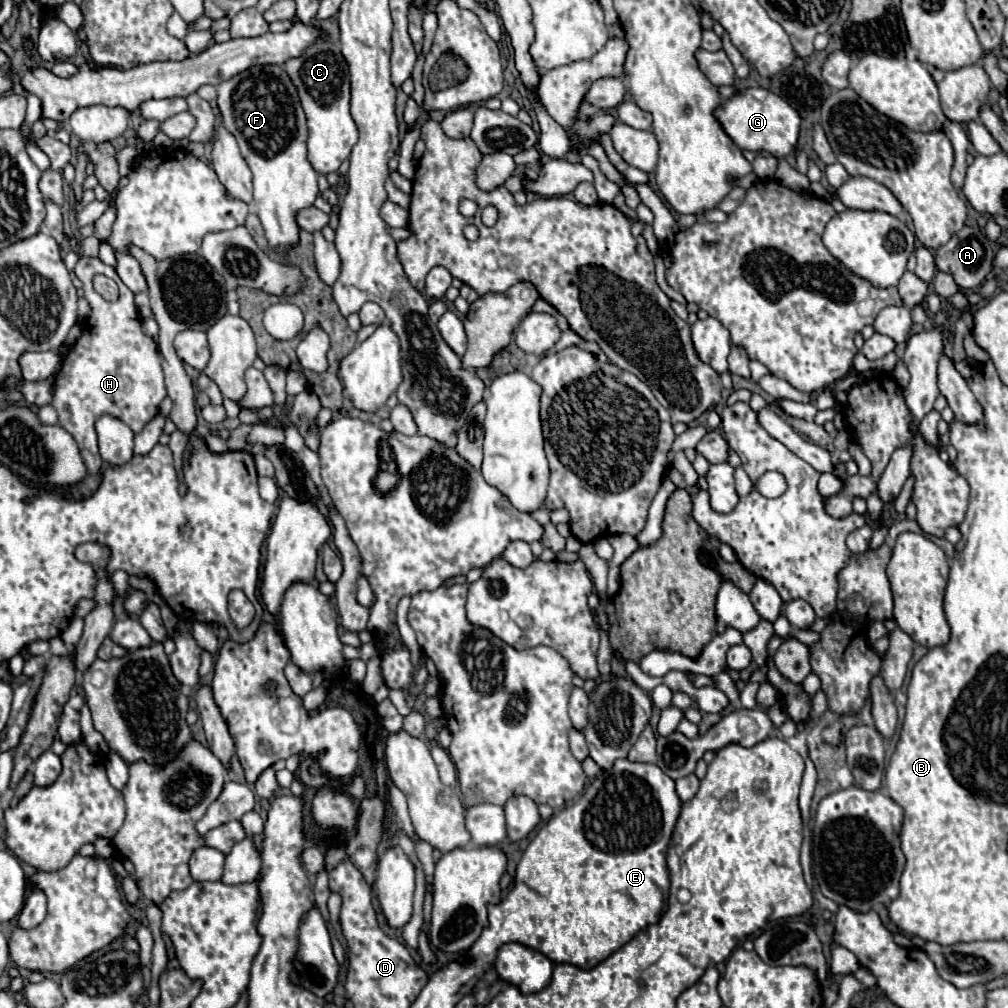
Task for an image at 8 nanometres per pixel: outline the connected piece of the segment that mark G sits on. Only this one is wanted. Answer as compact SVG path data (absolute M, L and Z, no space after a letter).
M748 88L744 94L736 94L734 98L726 100L716 110L716 118L720 120L724 132L742 150L766 150L776 158L786 158L796 150L802 118L798 116L798 112L794 112L794 108L790 108L790 104L786 104L786 100L782 100L774 92L768 92L764 88Z

